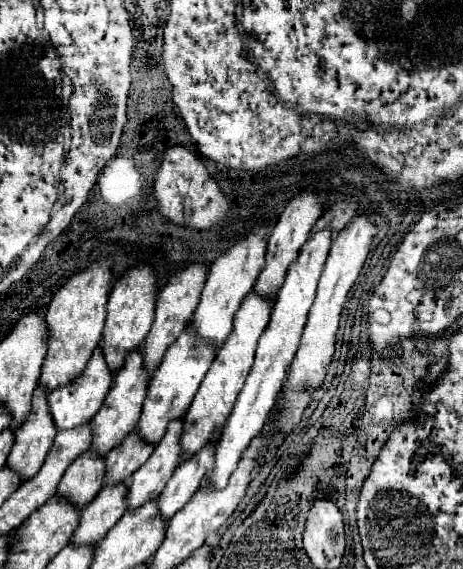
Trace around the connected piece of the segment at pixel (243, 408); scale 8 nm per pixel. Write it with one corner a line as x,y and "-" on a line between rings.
319,230
315,232
299,250
297,260
289,266
287,276
283,286
277,292
277,302
269,320
267,330
263,332
259,346
257,346
257,354
255,354
255,364
245,380
245,386
235,402
235,408
231,412
231,416
227,418
223,432
221,432
221,440
217,444
217,452
215,452
215,468
207,474
207,480
211,480
215,484
215,488
225,486
227,478
231,476
231,472
235,470
241,452
249,446
251,438
255,438
259,434
259,430
263,428
263,424
267,422
275,400
279,396
279,390
283,388
285,376
287,376
287,366
293,362
293,356
299,348
301,342
301,334
307,322
307,312
315,300
315,290
317,290
317,282
323,270
323,264
327,260
327,254
331,250
331,242
333,242
333,232
331,230

